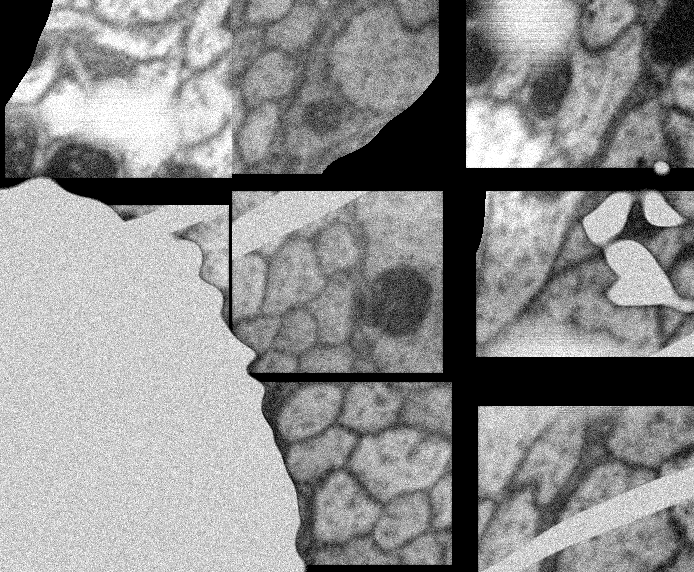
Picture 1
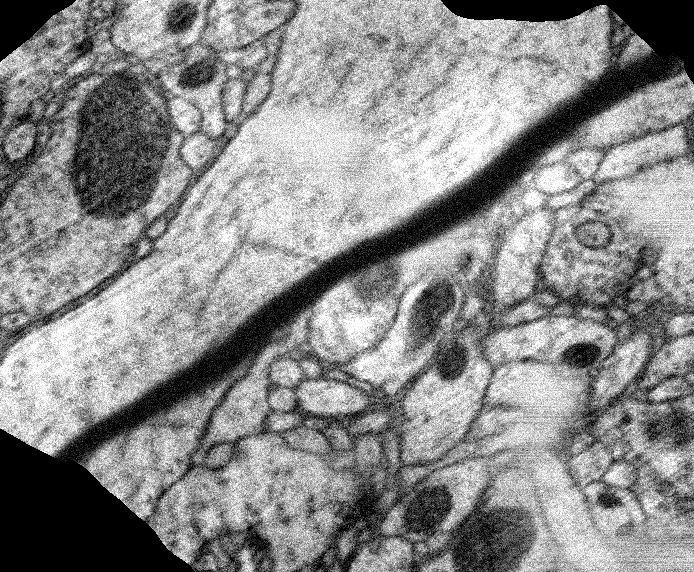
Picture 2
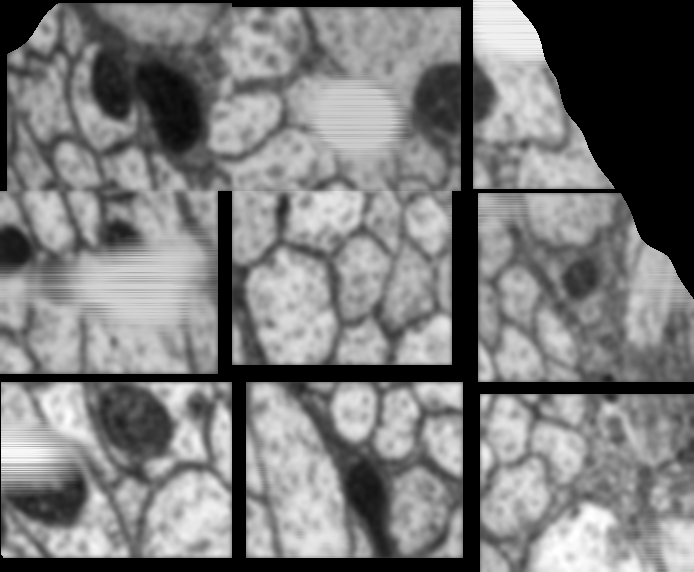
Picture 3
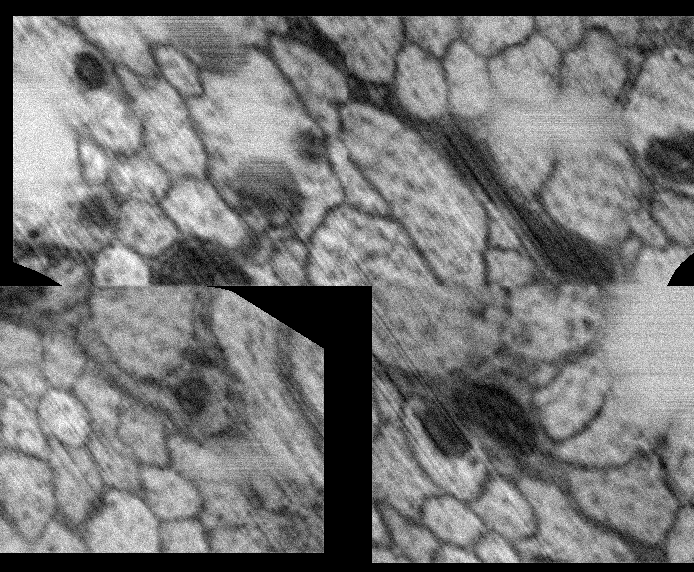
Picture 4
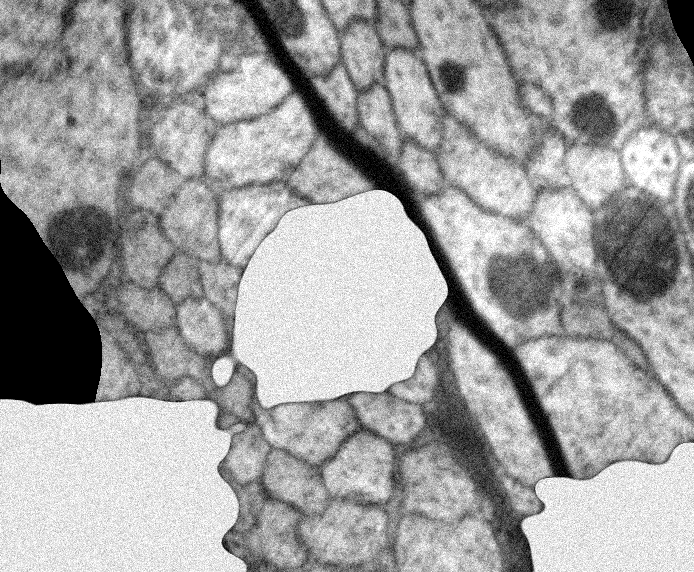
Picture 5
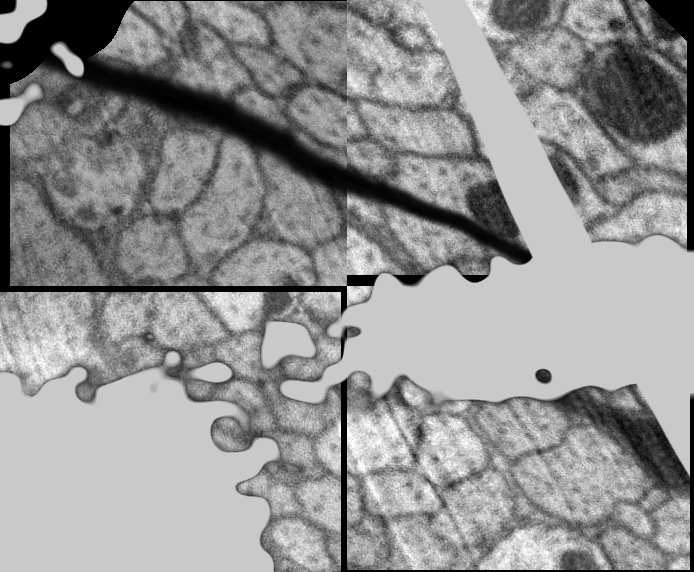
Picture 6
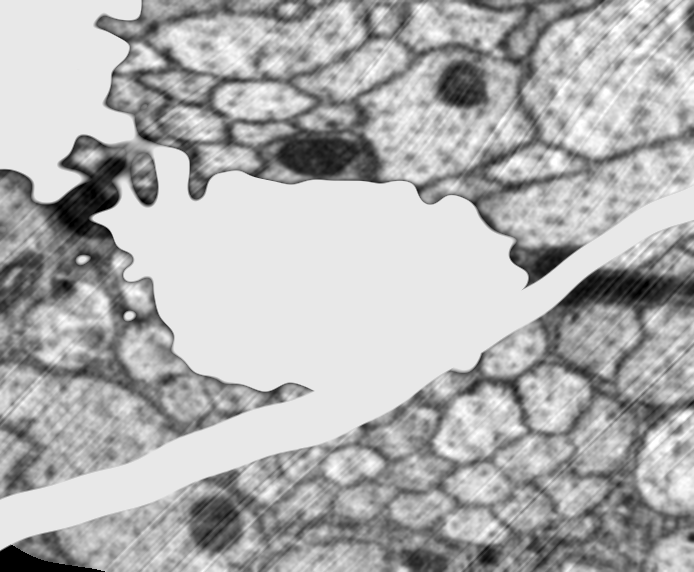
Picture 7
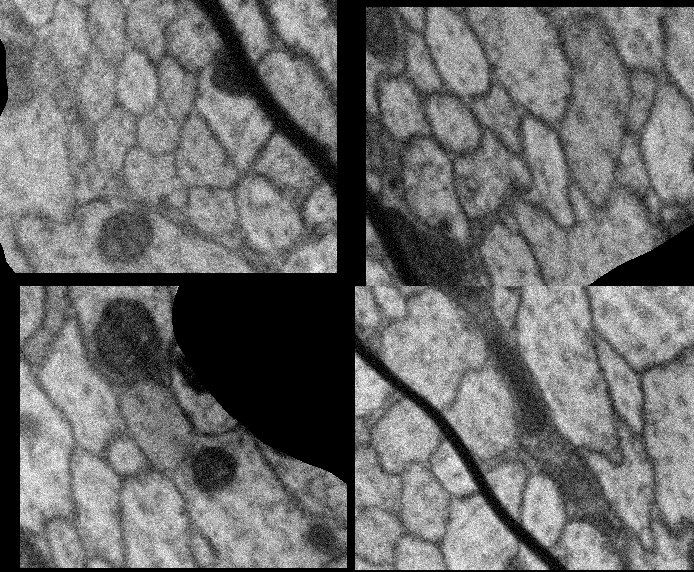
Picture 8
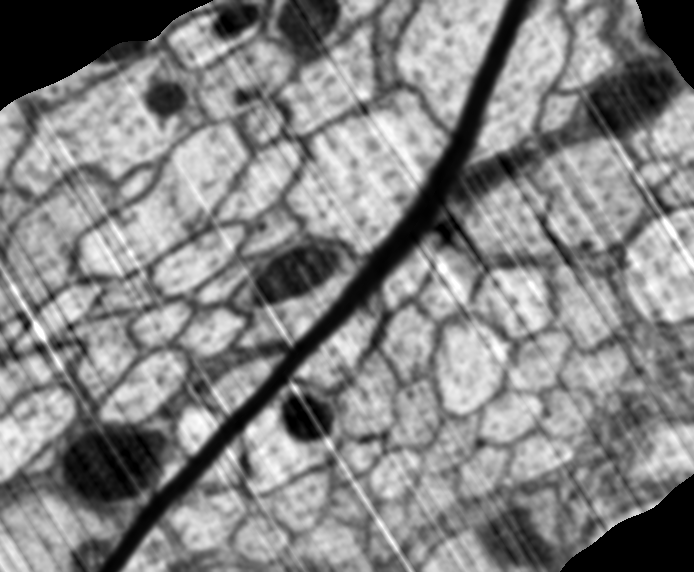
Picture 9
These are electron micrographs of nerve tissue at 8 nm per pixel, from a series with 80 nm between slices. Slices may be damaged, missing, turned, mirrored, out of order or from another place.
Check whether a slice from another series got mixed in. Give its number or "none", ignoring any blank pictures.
2

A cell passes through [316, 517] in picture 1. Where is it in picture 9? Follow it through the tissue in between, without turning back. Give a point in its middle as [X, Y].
[515, 301]

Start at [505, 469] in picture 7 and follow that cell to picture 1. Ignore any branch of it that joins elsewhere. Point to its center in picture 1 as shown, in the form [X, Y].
[407, 516]

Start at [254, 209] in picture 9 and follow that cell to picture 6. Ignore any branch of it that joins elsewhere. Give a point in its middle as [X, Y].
[433, 132]

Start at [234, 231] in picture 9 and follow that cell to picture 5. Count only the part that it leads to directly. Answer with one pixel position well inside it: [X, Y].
[417, 111]

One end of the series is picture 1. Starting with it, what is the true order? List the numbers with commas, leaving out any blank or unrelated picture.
1, 3, 4, 5, 6, 7, 8, 9

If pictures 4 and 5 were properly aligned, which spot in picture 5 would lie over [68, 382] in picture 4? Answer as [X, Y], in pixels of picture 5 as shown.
[167, 326]

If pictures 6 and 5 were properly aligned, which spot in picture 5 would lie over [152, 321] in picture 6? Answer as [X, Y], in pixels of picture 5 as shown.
[168, 202]

